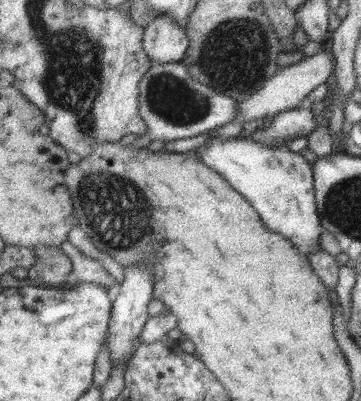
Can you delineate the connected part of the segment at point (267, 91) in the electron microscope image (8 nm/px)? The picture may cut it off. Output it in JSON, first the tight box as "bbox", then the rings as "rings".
{"bbox":[233,49,333,125],"rings":[[[320,49],[312,56],[305,56],[295,64],[286,67],[278,67],[276,73],[269,77],[259,91],[252,93],[248,99],[237,102],[237,114],[233,117],[233,124],[245,125],[249,121],[261,123],[266,115],[277,114],[278,112],[298,108],[300,102],[306,98],[308,93],[318,85],[330,81],[333,67],[333,56],[331,52]]]}

